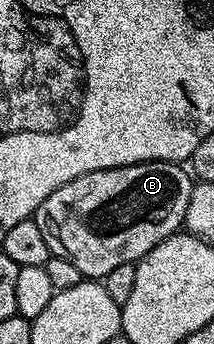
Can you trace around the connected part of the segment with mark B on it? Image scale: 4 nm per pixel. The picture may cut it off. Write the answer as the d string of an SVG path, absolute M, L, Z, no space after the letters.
M145 161L80 175L72 179L72 183L64 183L64 187L52 191L52 195L48 195L44 203L40 203L32 219L44 234L53 256L68 259L68 263L74 264L82 272L83 278L104 279L108 271L115 267L141 261L144 255L148 255L148 251L152 251L152 247L183 228L188 199L195 182L191 174L185 168L182 170L182 167L173 161Z

